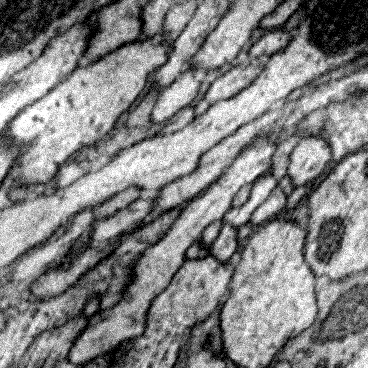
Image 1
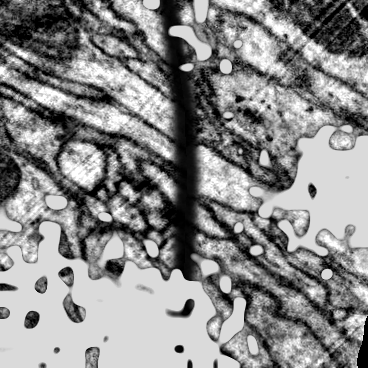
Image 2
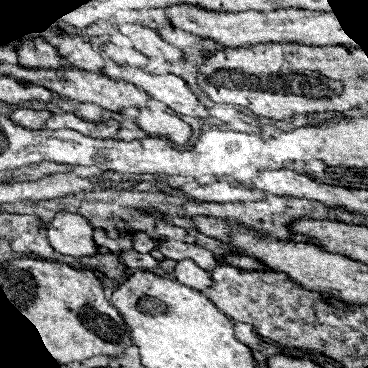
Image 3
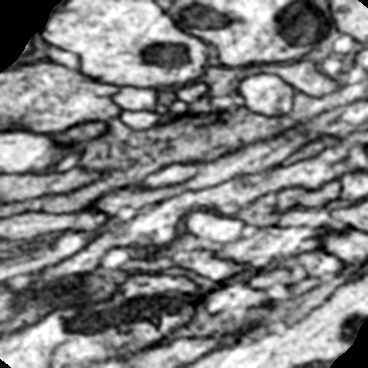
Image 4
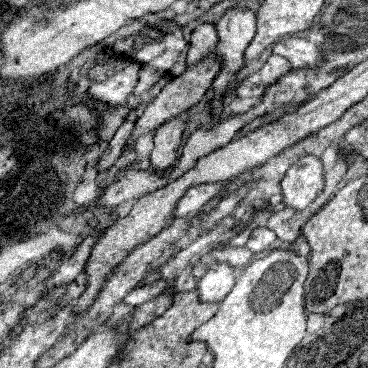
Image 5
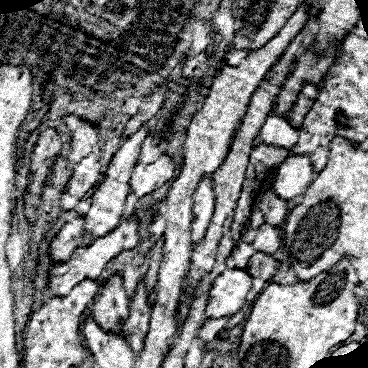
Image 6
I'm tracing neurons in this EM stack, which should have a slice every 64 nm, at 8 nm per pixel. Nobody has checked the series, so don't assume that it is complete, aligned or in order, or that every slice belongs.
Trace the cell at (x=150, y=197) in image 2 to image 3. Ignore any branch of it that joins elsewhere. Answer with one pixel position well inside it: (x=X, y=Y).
(x=141, y=242)

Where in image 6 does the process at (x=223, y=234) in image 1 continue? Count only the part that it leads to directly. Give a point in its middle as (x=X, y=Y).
(x=294, y=176)

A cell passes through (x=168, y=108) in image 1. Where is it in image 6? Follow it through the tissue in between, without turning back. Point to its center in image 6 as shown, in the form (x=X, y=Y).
(x=145, y=178)

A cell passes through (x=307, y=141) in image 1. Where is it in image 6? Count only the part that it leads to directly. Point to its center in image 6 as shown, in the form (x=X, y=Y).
(x=228, y=296)

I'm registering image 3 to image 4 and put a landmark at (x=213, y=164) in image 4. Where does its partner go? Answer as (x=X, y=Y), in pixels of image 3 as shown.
(x=150, y=193)

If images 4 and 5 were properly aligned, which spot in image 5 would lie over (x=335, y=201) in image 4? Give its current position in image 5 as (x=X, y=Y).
(x=263, y=55)

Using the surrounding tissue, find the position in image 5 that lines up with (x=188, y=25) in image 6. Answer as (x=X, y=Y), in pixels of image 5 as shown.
(x=33, y=237)

